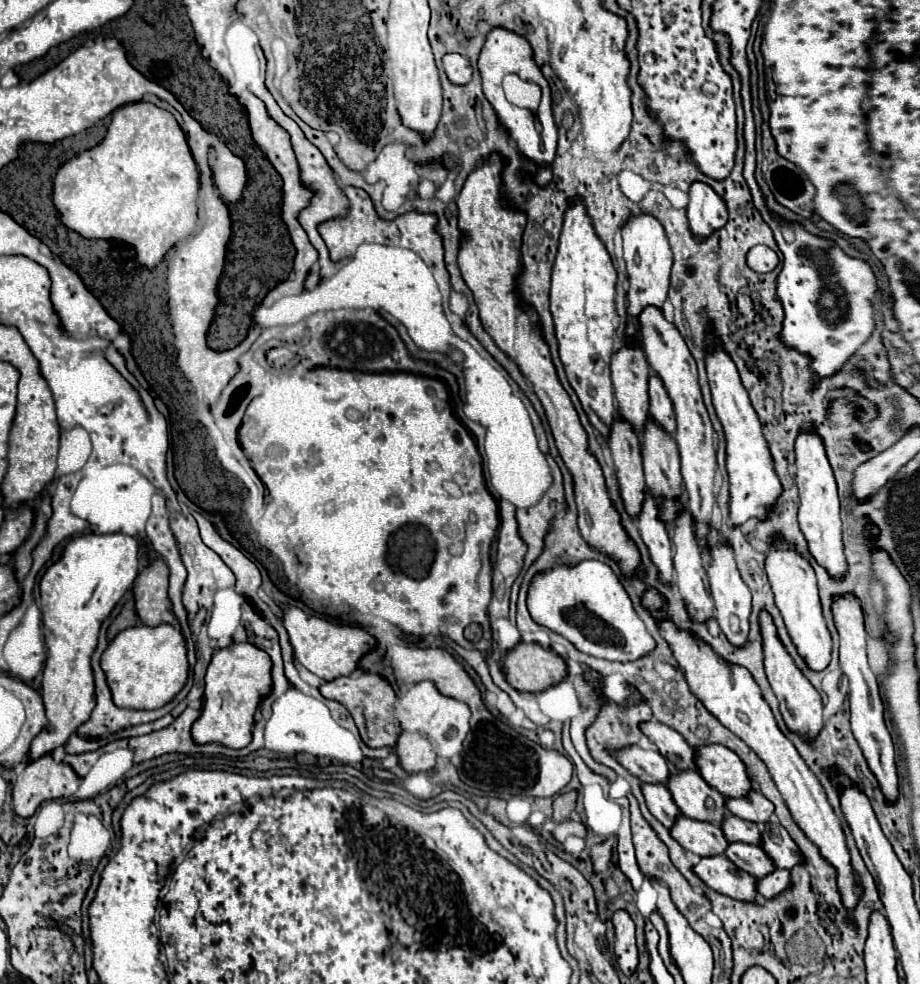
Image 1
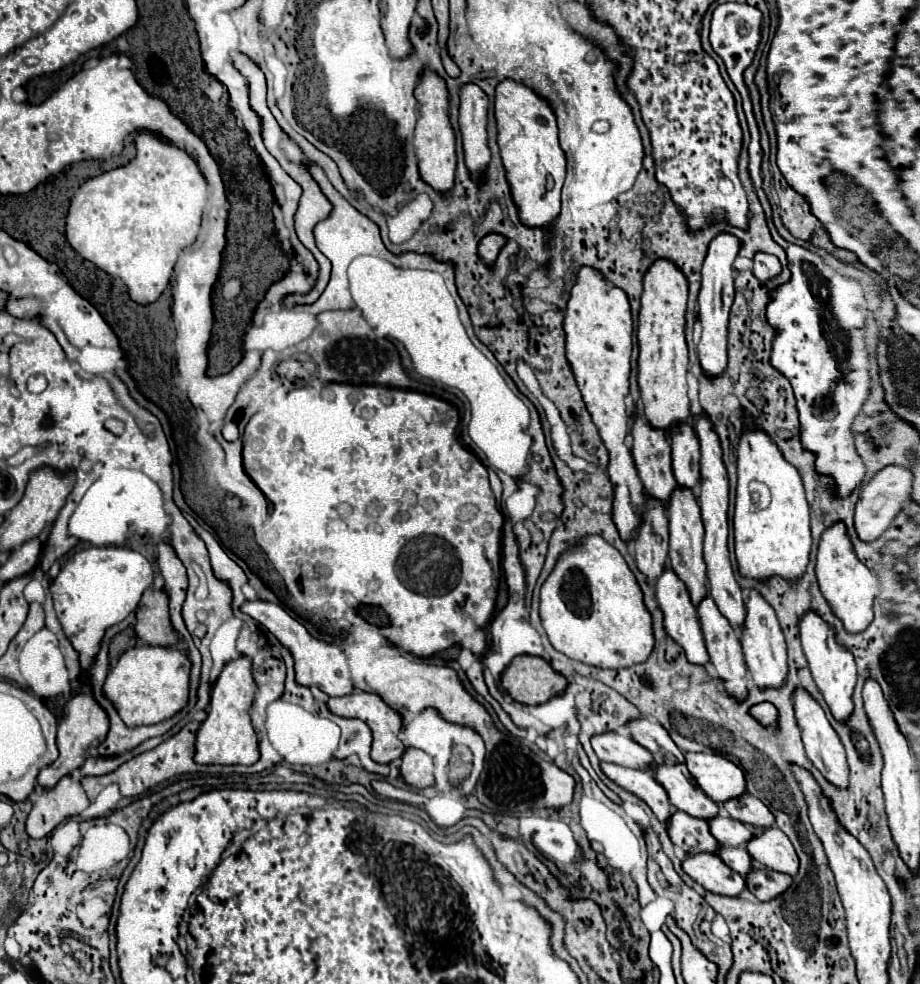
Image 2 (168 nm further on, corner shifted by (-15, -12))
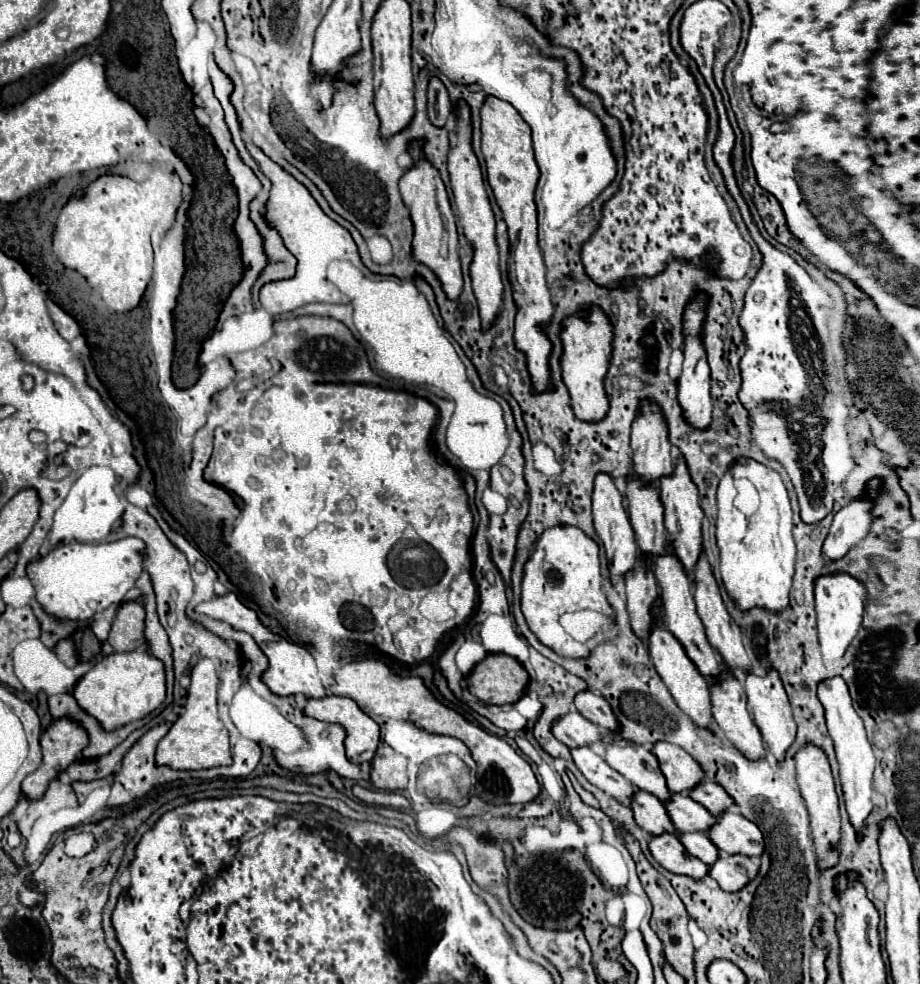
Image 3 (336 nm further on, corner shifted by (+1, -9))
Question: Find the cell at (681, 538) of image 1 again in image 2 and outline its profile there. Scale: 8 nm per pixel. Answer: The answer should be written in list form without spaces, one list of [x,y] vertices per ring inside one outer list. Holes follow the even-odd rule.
[[[710,596],[700,602],[698,616],[700,616],[700,626],[702,626],[702,632],[704,632],[704,640],[706,640],[706,648],[708,648],[710,660],[712,660],[718,676],[724,682],[726,694],[730,694],[738,702],[746,700],[748,698],[748,678],[746,678],[748,668],[746,668],[746,662],[744,662],[742,646],[738,642],[738,634],[732,630],[728,620],[718,612],[718,608],[716,608],[716,604],[714,604],[714,600]]]

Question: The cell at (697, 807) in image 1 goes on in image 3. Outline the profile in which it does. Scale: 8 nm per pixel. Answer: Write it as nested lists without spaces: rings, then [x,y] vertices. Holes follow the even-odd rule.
[[[626,743],[626,745],[608,745],[606,763],[624,775],[638,789],[644,789],[656,795],[662,803],[670,801],[672,793],[666,787],[664,773],[660,771],[660,763],[656,755],[642,745]]]

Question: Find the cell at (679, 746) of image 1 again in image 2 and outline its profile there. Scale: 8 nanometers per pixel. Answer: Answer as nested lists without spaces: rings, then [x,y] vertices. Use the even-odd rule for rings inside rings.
[[[636,718],[636,720],[628,720],[626,726],[630,728],[630,734],[632,734],[634,742],[638,742],[648,752],[652,752],[654,758],[662,756],[666,764],[684,762],[682,750],[672,742],[668,732],[656,720]]]

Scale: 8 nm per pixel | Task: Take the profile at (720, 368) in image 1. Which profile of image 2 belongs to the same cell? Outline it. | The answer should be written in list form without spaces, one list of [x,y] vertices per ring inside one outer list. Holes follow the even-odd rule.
[[[752,428],[742,434],[736,451],[736,465],[736,510],[732,524],[734,552],[740,574],[760,582],[770,580],[772,576],[780,576],[784,580],[800,580],[806,572],[812,548],[808,502],[804,498],[800,474],[792,464],[784,460],[782,452],[764,432]],[[754,480],[764,482],[772,492],[772,504],[758,512],[752,510],[752,506],[758,502],[756,494],[750,490],[750,482]]]

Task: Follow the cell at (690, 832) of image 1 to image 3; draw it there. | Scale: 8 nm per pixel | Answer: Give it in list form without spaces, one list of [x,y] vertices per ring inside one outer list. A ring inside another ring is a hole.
[[[636,791],[634,799],[632,799],[632,811],[634,811],[636,823],[650,835],[654,835],[654,837],[658,837],[660,833],[678,835],[678,829],[674,827],[670,815],[666,811],[666,805],[660,799],[652,797],[650,793]]]

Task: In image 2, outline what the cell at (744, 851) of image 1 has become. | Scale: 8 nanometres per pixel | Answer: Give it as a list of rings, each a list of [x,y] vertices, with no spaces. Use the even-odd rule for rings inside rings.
[[[720,846],[716,854],[720,856],[720,860],[724,860],[728,868],[738,872],[740,876],[746,876],[752,870],[752,858],[748,856],[748,850],[744,846],[736,846],[736,848]]]

